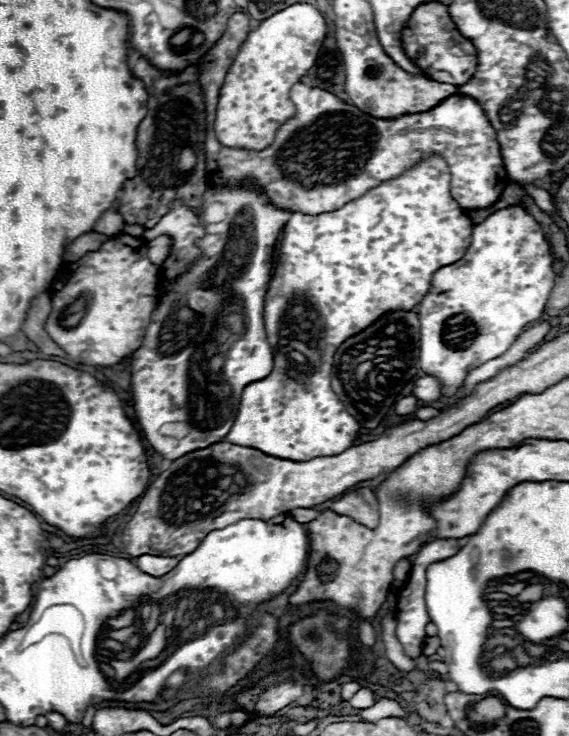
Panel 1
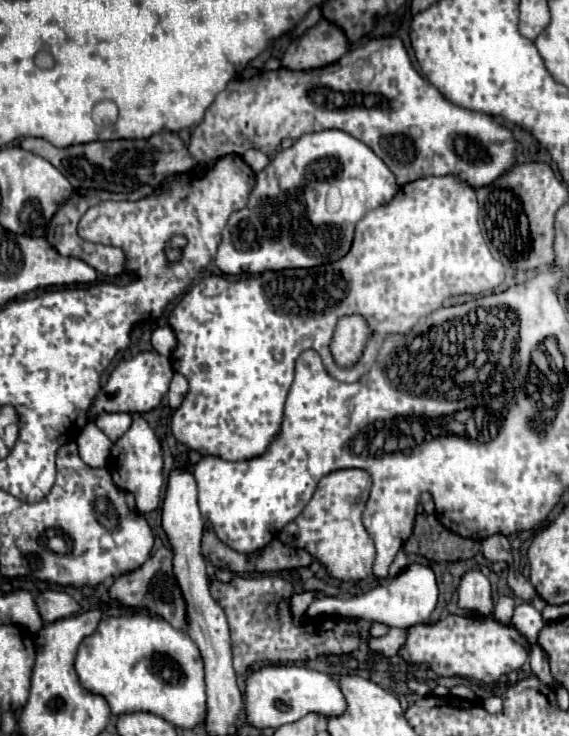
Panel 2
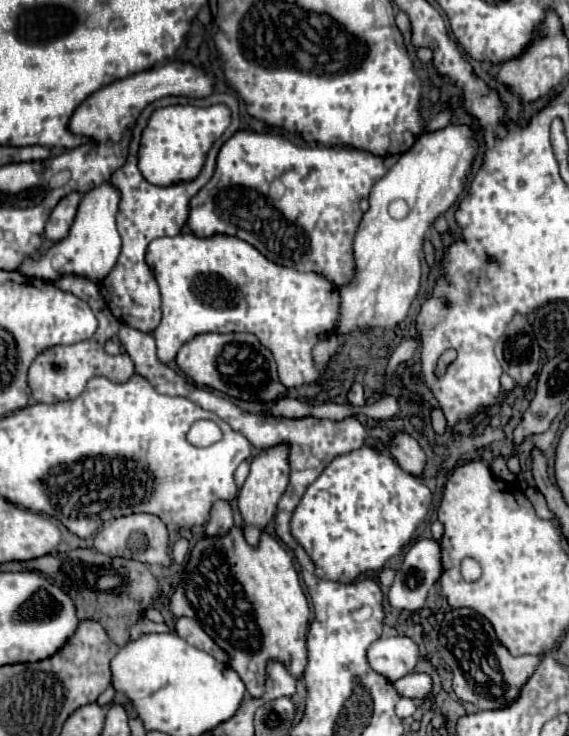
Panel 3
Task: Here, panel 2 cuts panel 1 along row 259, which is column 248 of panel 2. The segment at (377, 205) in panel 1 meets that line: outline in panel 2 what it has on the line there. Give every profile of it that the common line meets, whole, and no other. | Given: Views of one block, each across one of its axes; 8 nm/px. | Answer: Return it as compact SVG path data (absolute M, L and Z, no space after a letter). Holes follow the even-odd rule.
M428 176L428 178L422 178L422 180L414 180L410 184L404 184L398 194L392 198L392 202L376 208L376 210L370 210L358 224L356 224L356 234L354 234L354 242L352 242L352 248L350 252L332 262L332 264L326 264L326 266L316 266L316 268L294 268L294 270L280 270L280 272L264 272L256 278L246 278L246 280L236 280L236 282L230 282L226 276L206 276L202 278L196 286L192 286L184 298L176 304L176 308L170 312L170 318L168 322L172 320L170 328L176 332L176 340L178 340L178 346L176 346L176 356L172 354L172 366L174 366L174 360L176 360L176 372L184 374L188 378L188 384L190 384L190 390L182 402L182 406L174 412L172 416L172 434L178 442L186 444L190 450L198 450L202 456L218 456L218 458L224 458L224 460L234 460L234 462L240 462L240 460L252 460L252 458L260 458L268 446L276 440L276 436L280 434L280 428L282 428L282 418L284 418L284 404L286 404L286 396L288 396L288 390L290 390L290 384L292 384L292 378L294 378L294 362L296 358L304 352L304 350L316 350L320 356L322 356L322 362L328 370L328 374L332 374L336 380L342 380L342 382L356 382L360 380L374 364L374 358L384 342L386 336L390 334L408 334L422 316L428 316L430 312L438 310L444 300L448 300L450 296L452 298L458 298L458 296L482 296L482 294L488 294L488 292L494 292L500 284L504 282L504 266L502 262L496 262L480 234L480 226L478 226L478 204L476 204L476 192L458 182L454 176ZM344 316L362 316L368 324L368 328L372 330L372 336L368 338L366 342L366 348L360 356L360 360L356 362L356 366L352 368L340 368L334 358L332 358L332 352L330 352L330 342L332 342L332 334L336 330L336 324L340 318Z

